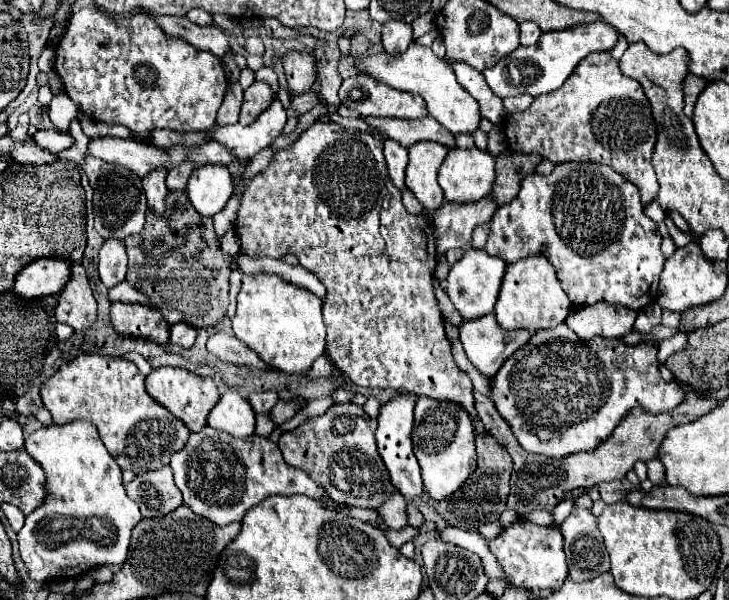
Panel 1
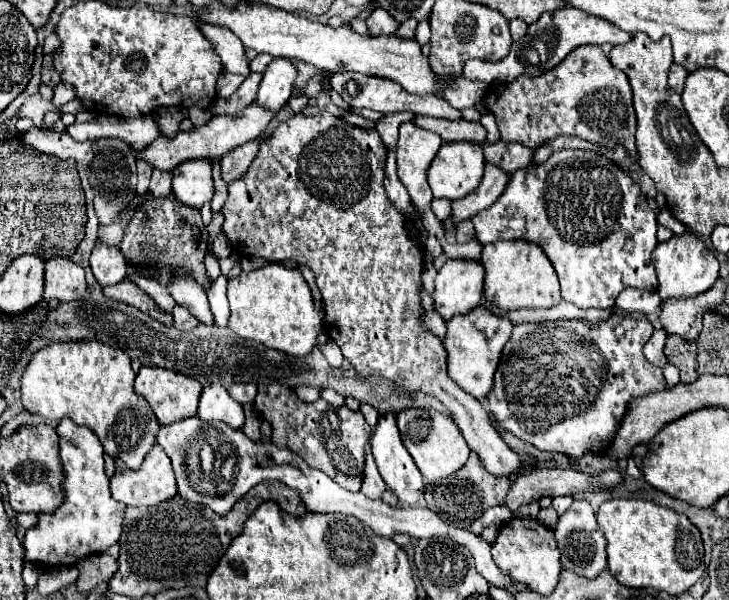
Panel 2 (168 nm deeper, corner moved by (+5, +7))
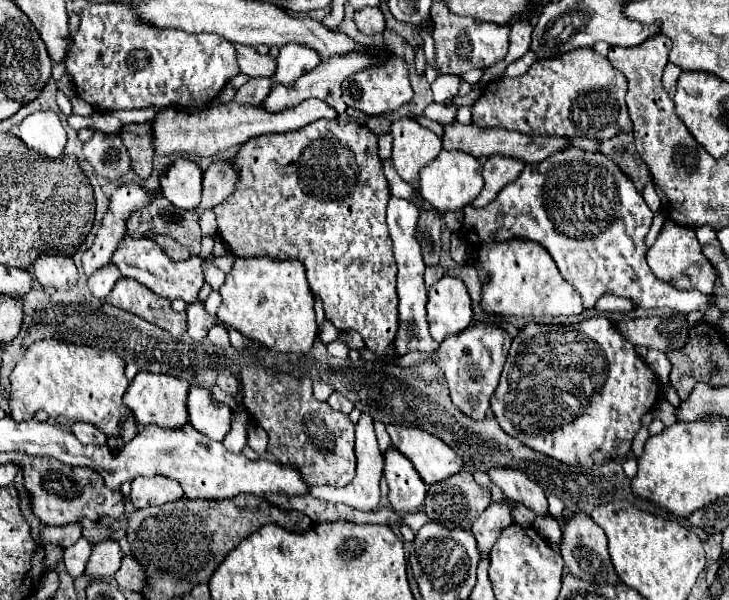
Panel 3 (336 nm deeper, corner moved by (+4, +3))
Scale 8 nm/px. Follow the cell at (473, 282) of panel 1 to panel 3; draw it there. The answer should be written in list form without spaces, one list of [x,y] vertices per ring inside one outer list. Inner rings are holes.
[[[445,275],[443,279],[439,279],[435,285],[429,287],[427,291],[429,295],[429,301],[427,301],[427,321],[429,321],[429,331],[431,331],[431,337],[441,343],[445,337],[449,335],[455,335],[455,333],[461,333],[463,329],[467,329],[471,325],[471,297],[467,293],[467,287],[465,283],[459,279],[459,277],[451,277],[451,275]]]

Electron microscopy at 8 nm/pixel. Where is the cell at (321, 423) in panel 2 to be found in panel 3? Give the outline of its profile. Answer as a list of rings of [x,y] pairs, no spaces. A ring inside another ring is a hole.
[[[245,365],[241,369],[241,383],[245,389],[247,413],[267,431],[267,453],[271,453],[277,463],[299,469],[307,485],[345,487],[355,477],[355,425],[347,415],[331,409],[327,401],[317,401],[313,397],[313,389],[307,389],[307,385],[295,385],[295,377],[265,371],[261,365]]]

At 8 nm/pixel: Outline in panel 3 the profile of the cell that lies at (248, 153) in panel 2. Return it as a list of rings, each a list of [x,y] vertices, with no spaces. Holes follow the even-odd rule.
[[[227,159],[211,163],[203,173],[203,193],[199,209],[213,209],[215,205],[231,197],[235,181],[237,181],[237,171],[231,167]]]

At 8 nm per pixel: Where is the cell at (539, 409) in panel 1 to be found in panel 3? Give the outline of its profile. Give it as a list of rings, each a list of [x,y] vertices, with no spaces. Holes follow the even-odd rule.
[[[599,315],[569,325],[527,323],[507,355],[491,409],[501,429],[567,465],[593,467],[625,457],[641,417],[659,397],[659,381],[615,325]]]

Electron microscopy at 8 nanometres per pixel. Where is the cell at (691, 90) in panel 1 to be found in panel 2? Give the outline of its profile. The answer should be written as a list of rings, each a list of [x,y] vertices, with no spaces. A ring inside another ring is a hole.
[[[672,65],[670,67],[670,75],[668,75],[668,85],[680,95],[684,91],[684,83],[686,83],[686,77],[688,77],[688,71],[682,67],[682,65]]]

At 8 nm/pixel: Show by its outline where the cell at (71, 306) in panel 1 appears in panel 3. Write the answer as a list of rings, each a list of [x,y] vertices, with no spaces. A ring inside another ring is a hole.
[[[39,255],[33,273],[41,287],[73,289],[77,283],[77,267],[71,257],[65,255]]]

